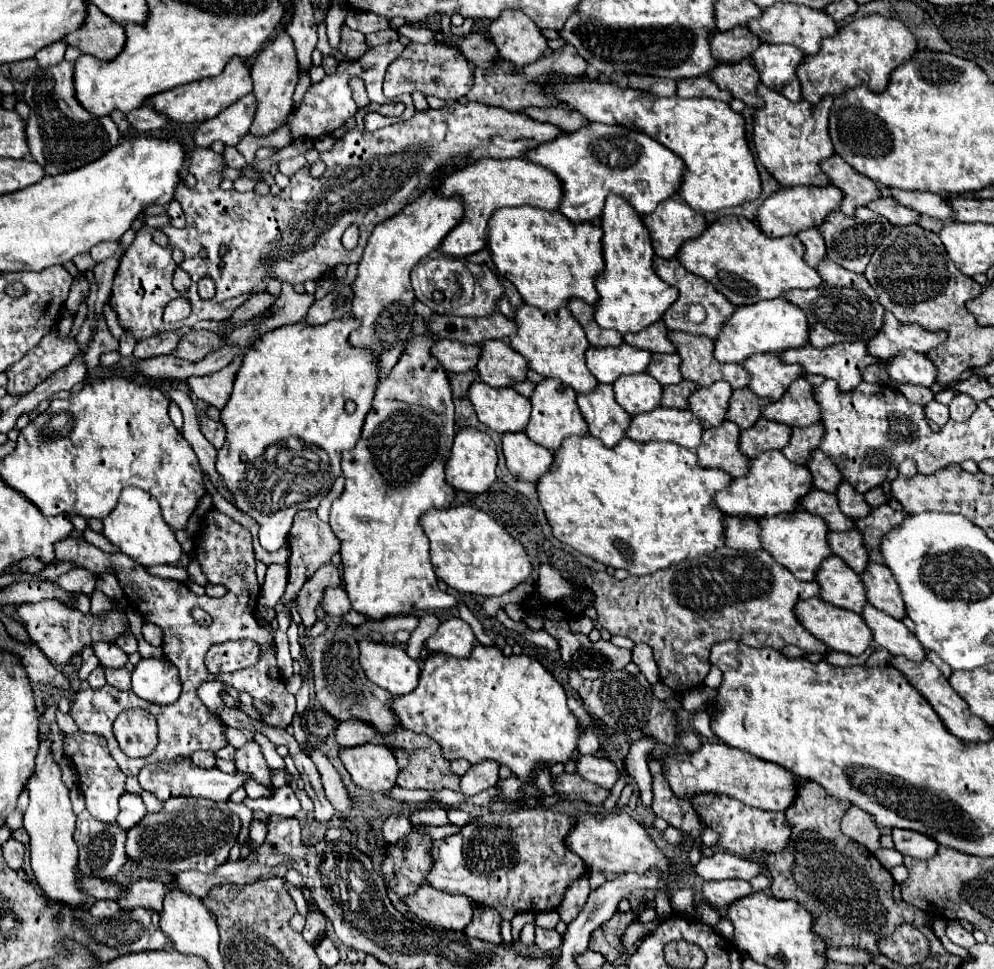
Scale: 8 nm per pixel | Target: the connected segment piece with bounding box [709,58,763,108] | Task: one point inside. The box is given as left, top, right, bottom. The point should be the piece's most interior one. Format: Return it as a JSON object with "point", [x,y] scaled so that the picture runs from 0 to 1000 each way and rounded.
{"point":[744,82]}

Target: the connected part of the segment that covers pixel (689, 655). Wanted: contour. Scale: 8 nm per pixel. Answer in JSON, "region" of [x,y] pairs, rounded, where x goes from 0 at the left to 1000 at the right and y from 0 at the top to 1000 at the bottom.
{"region":[[[721,566],[719,570],[687,578],[675,582],[669,588],[663,588],[653,594],[633,594],[629,599],[621,599],[611,590],[597,590],[589,596],[591,607],[601,613],[597,625],[601,625],[603,644],[621,656],[631,656],[637,663],[649,663],[657,669],[659,683],[663,687],[665,704],[677,712],[691,712],[707,706],[713,693],[713,671],[717,663],[723,660],[741,660],[758,669],[778,669],[788,671],[792,665],[800,665],[814,675],[828,675],[832,673],[830,665],[824,665],[812,650],[800,640],[798,625],[808,617],[816,617],[824,613],[820,601],[806,601],[802,599],[792,586],[782,582],[772,570],[747,570],[735,566]]]}

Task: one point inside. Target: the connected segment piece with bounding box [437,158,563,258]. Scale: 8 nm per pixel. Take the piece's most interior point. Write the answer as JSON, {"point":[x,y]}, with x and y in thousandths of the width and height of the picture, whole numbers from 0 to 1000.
{"point":[489,191]}

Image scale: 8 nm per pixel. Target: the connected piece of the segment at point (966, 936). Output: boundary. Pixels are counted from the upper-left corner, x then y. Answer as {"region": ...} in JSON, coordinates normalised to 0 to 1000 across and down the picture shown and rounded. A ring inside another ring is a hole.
{"region":[[[957,949],[953,954],[953,966],[959,974],[963,976],[969,976],[969,978],[977,978],[981,974],[981,968],[977,966],[977,962],[973,962],[963,949]]]}

